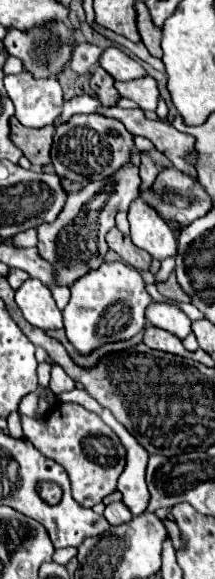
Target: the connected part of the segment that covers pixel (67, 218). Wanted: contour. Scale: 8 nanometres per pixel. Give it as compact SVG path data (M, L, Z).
M127 164L109 178L89 182L79 192L69 194L65 210L57 216L57 220L37 228L37 250L41 258L53 266L53 274L57 274L59 286L69 288L77 278L85 276L89 270L97 270L105 262L105 254L109 250L105 234L115 226L115 214L119 210L127 210L129 204L139 196L139 184L139 168Z

